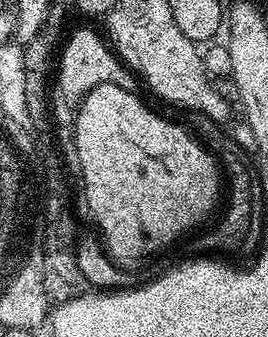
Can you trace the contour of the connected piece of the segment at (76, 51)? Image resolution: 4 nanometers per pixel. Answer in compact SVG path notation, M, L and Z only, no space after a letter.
M81 29L75 32L62 46L57 59L56 77L63 83L63 93L67 99L63 99L59 117L53 121L59 143L60 156L62 157L66 170L73 175L81 174L80 156L76 152L75 145L75 122L71 120L71 107L79 108L87 93L98 86L111 85L121 87L122 90L136 92L139 81L136 74L127 68L122 58L108 45L108 42L89 29Z

